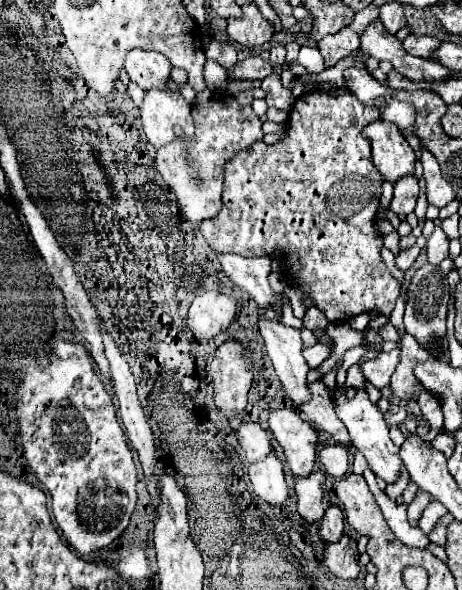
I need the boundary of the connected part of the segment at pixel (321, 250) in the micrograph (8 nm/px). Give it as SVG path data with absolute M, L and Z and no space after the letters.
M316 89L298 97L288 115L286 135L278 143L266 145L256 141L228 163L222 195L224 207L212 221L200 223L206 243L216 253L236 253L246 258L261 257L263 251L272 253L274 247L282 247L284 275L288 275L290 282L308 283L310 299L304 299L304 305L318 307L328 319L352 319L372 309L390 315L400 295L400 283L380 257L382 239L374 231L374 217L382 177L372 165L370 141L362 135L362 129L378 121L380 115L380 109L364 105L354 93L342 89Z

